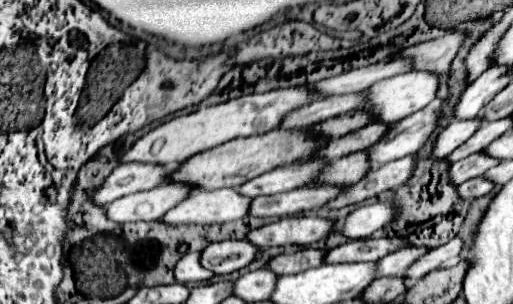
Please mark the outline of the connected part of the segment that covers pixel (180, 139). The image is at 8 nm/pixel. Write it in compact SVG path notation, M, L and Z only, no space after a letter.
M290 87L290 89L276 89L268 91L262 95L244 95L238 99L230 99L220 105L212 105L206 109L198 109L188 115L174 117L156 129L148 131L140 139L134 141L132 147L128 147L120 155L120 163L156 163L162 167L172 167L178 165L180 161L186 161L188 157L202 153L206 149L212 149L216 145L222 145L224 141L236 139L236 137L248 137L248 135L260 135L270 129L276 129L278 123L282 121L284 113L310 103L314 97L308 93L306 87Z

